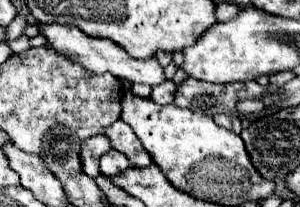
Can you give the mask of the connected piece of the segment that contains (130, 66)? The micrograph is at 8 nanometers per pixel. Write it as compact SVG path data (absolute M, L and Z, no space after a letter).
M40 24L40 34L46 36L46 44L52 46L54 50L58 50L60 54L66 54L68 58L72 58L74 62L82 64L86 70L92 70L96 74L104 74L110 72L120 80L130 80L130 82L140 82L140 84L162 84L166 82L164 76L164 68L160 66L160 62L156 58L146 58L146 60L136 60L132 58L126 50L120 50L120 46L116 46L112 40L104 40L104 38L92 38L88 34L84 34L82 30L78 30L76 26L62 26L62 24Z

